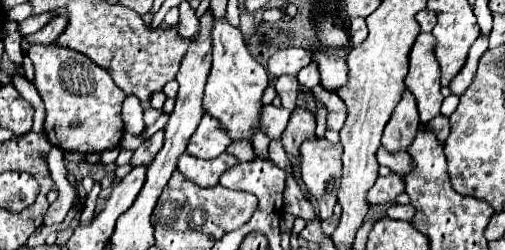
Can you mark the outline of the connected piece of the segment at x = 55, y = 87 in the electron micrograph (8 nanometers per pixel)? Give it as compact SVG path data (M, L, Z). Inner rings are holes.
M34 44L28 56L36 70L34 86L46 108L44 134L54 146L82 154L104 152L120 146L120 140L124 136L120 110L126 94L114 84L112 76L108 76L104 68L92 64L88 56L82 56L80 52L68 48L58 48L56 44Z

